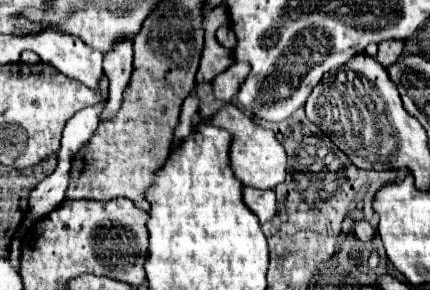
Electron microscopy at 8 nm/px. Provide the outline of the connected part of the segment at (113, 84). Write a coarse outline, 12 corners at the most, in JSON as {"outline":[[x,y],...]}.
{"outline":[[132,41],[104,55],[110,97],[100,121],[114,117],[132,77]]}

